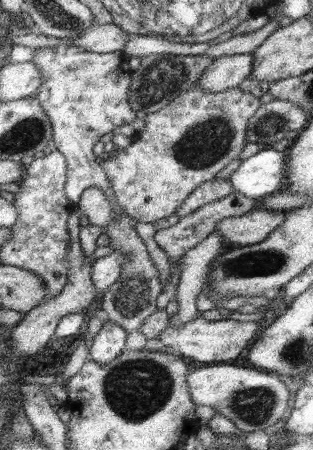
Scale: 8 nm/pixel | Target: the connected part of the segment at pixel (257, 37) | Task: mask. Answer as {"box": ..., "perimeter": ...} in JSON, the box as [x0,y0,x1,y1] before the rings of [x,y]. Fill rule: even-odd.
{"box":[204,18,278,59],"perimeter":[[[274,18],[256,32],[243,34],[242,36],[233,36],[227,42],[211,45],[211,48],[205,51],[204,55],[216,59],[222,56],[252,53],[278,28],[278,19]]]}

